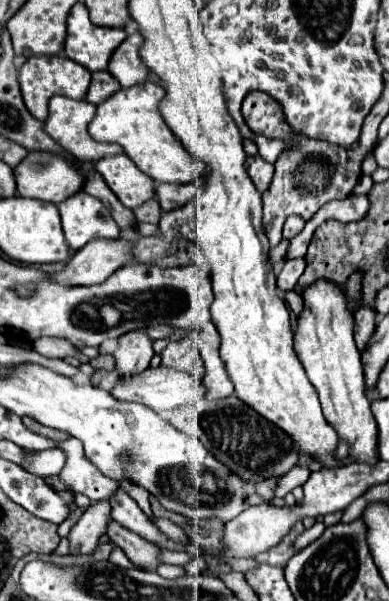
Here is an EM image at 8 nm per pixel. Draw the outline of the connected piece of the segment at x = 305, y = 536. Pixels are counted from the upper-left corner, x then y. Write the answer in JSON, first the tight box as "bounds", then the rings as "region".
{"bounds":[293,521,326,552],"region":[[[316,521],[316,523],[309,529],[305,529],[295,540],[293,547],[295,552],[305,548],[311,542],[315,541],[324,532],[326,526],[323,522]]]}

